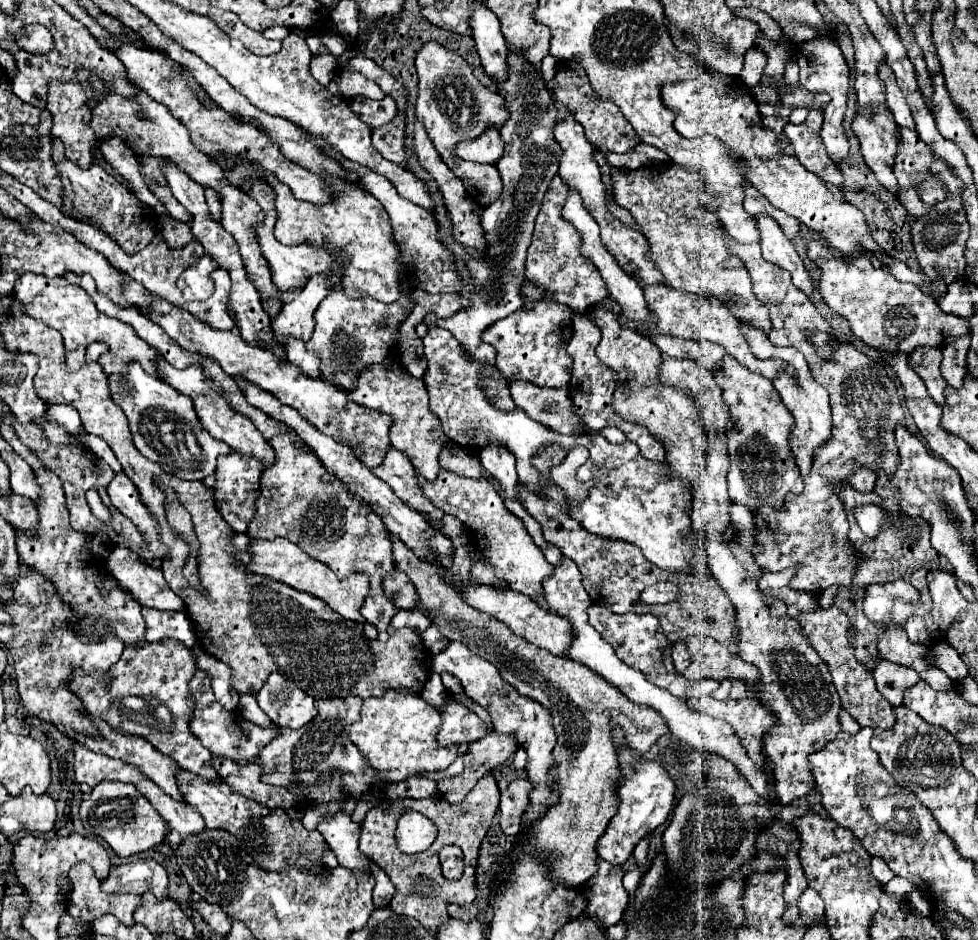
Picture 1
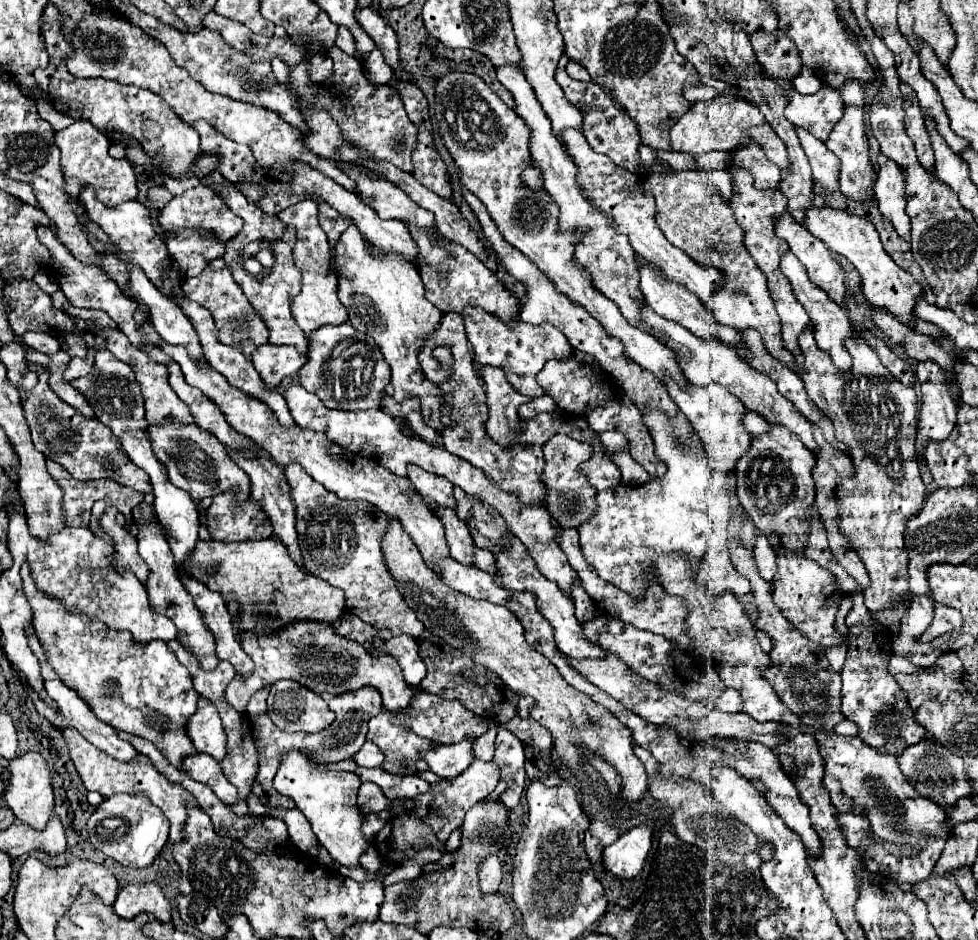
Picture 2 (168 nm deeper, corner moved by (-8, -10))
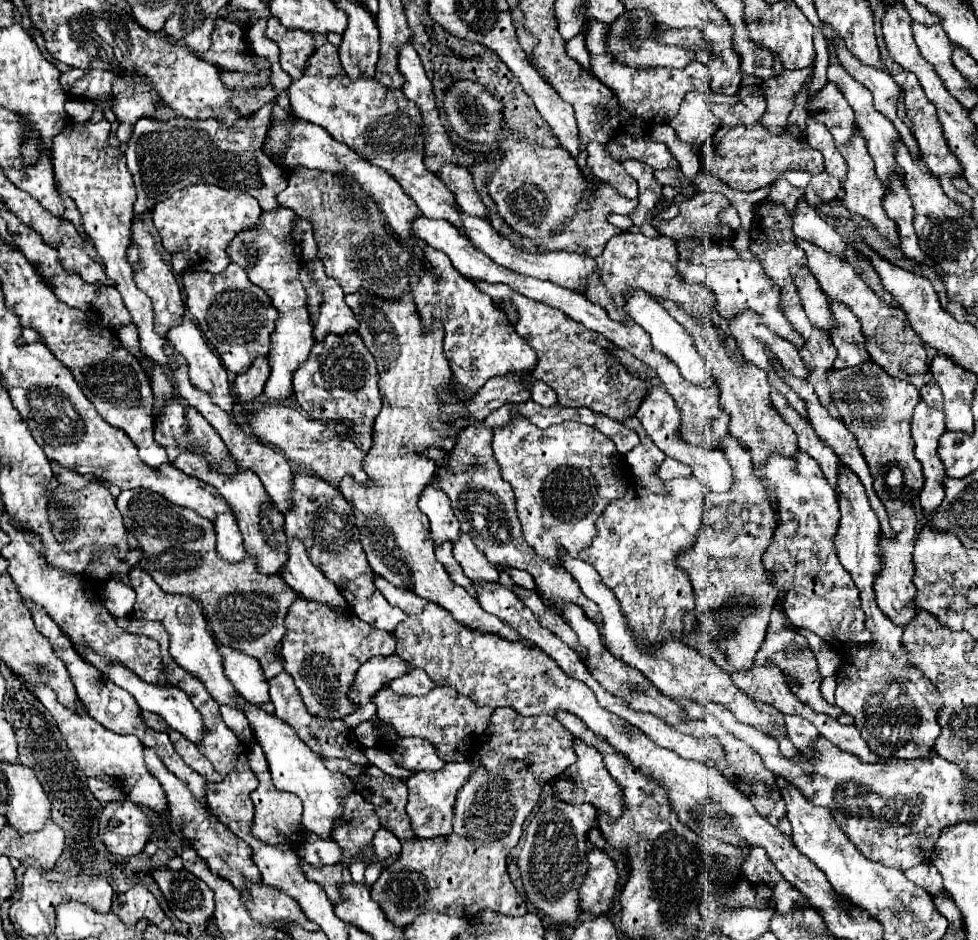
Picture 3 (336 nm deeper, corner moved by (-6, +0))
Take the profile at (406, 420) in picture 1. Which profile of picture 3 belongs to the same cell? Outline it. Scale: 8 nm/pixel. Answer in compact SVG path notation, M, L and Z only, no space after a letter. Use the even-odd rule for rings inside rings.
M428 484L422 490L420 496L422 502L418 502L418 508L426 514L430 522L430 538L434 544L442 544L444 540L454 542L460 532L460 522L454 516L454 510L448 502L448 496L442 490L436 490L432 484Z

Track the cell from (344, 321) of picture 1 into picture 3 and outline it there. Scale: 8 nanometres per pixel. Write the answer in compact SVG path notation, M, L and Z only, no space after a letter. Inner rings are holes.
M346 332L346 334L328 334L322 342L316 342L312 346L310 358L294 372L294 396L296 402L306 410L312 418L330 424L342 438L352 440L360 450L368 452L372 446L372 426L376 420L376 414L380 412L382 398L378 390L378 368L372 352L366 348L362 336L358 332Z

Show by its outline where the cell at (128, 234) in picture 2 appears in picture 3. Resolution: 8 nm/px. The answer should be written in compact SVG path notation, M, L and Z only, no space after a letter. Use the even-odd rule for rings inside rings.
M136 218L132 224L132 242L138 246L138 270L134 272L136 284L140 290L144 290L152 304L154 304L154 320L156 320L156 330L158 334L166 336L166 332L176 326L180 322L180 318L184 316L184 304L182 304L182 294L180 294L180 284L176 280L176 276L172 274L172 270L166 266L160 250L156 248L156 240L154 236L148 232L148 228L144 226L142 218Z

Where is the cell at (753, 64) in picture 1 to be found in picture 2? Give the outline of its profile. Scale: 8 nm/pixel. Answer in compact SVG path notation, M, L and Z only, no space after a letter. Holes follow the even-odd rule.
M762 30L750 36L752 48L758 56L758 62L766 68L770 78L784 78L792 80L802 70L802 58L796 44L782 32L776 30L774 34L766 34Z

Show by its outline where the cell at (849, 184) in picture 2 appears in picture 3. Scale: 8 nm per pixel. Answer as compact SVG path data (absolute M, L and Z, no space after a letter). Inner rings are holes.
M856 128L856 134L852 134L852 142L844 144L844 146L838 146L840 154L844 156L846 164L848 164L848 170L846 170L846 176L844 176L844 184L842 184L842 190L844 190L844 206L854 212L854 214L860 214L868 220L872 220L872 224L882 232L882 234L888 234L890 242L894 246L898 246L898 234L896 234L896 224L886 216L884 208L882 208L882 196L884 196L884 186L880 186L880 180L876 178L876 172L874 172L874 162L872 158L868 156L868 150L866 150L866 142L864 142L864 136L860 134L860 128Z

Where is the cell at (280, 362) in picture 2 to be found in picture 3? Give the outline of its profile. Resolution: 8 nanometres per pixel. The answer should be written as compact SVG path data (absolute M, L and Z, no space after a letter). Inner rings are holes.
M258 356L246 372L238 374L234 380L234 390L236 394L244 400L250 402L254 400L258 394L262 394L264 384L268 380L270 374L270 364L268 364L268 356Z

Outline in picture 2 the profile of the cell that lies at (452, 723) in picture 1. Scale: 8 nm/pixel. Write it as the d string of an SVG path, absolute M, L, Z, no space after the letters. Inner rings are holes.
M462 740L452 746L436 746L424 754L428 770L432 770L440 778L456 778L462 774L472 762L472 740Z

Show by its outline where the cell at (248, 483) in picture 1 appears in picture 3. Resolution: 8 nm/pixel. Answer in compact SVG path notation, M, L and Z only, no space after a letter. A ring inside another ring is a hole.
M232 512L218 514L214 518L214 530L216 530L216 550L222 558L226 558L228 562L238 562L246 558L244 540Z

